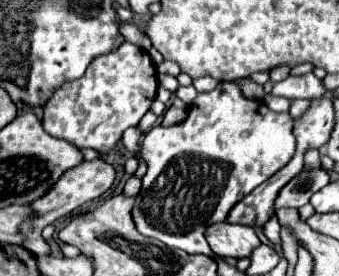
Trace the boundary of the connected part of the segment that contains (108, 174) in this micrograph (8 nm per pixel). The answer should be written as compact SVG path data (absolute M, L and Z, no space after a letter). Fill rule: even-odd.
M92 160L92 162L82 162L78 164L76 168L70 168L68 172L64 172L64 176L50 188L48 196L36 200L36 204L30 204L32 212L36 212L36 220L32 220L32 224L24 224L24 234L28 236L28 240L24 242L24 248L30 250L34 256L42 256L42 254L50 254L50 248L46 244L46 240L42 238L42 228L52 224L54 220L74 212L78 206L82 206L84 202L90 202L90 200L96 200L100 198L106 190L110 190L112 182L114 182L114 168L104 162L104 160Z

